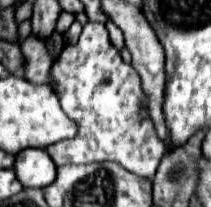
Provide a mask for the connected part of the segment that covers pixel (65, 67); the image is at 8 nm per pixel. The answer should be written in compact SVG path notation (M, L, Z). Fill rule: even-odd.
M87 22L79 42L63 48L51 74L63 112L77 124L77 136L73 140L61 140L47 148L51 160L57 166L115 160L141 178L153 178L165 154L165 144L155 136L155 128L147 120L141 78L131 64L121 60L121 54L109 40L107 28Z

